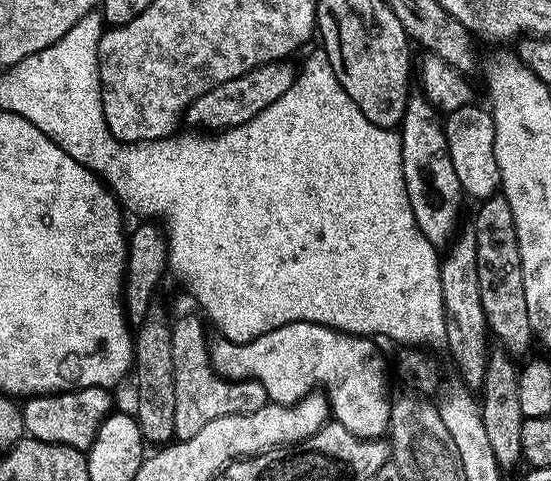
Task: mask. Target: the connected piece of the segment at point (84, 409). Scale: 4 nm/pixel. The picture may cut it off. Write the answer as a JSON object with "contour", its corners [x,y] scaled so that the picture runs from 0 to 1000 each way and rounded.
{"contour":[[[162,802],[143,811],[114,811],[109,819],[65,819],[38,838],[47,902],[96,927],[129,927],[162,936],[181,881],[203,859],[201,813],[191,802]]]}

